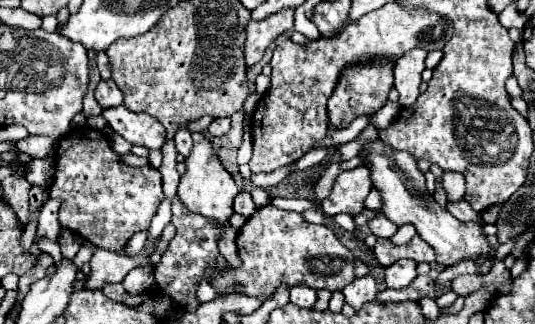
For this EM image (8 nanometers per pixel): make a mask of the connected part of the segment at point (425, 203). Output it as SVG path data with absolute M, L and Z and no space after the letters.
M381 139L377 141L371 141L369 145L363 147L365 153L369 153L367 157L367 165L371 169L371 179L373 179L373 187L377 187L381 191L381 199L383 199L383 215L389 217L391 221L395 221L399 227L405 225L405 223L411 223L415 225L417 233L435 249L437 253L437 263L443 265L443 267L449 267L449 265L455 265L463 259L477 259L479 255L487 255L491 253L491 245L487 241L487 237L483 235L483 227L479 223L463 223L459 219L455 219L453 215L449 215L447 209L441 209L437 207L437 203L433 201L433 197L427 193L427 187L425 187L425 177L419 173L417 169L417 161L405 153L405 151L393 151L389 145L383 145Z

